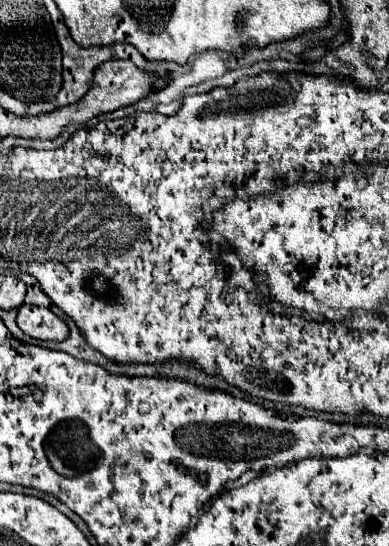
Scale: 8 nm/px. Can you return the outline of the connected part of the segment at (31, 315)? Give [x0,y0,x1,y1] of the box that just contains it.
[18,305,66,341]

